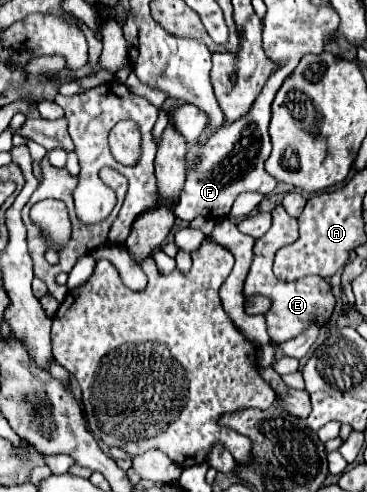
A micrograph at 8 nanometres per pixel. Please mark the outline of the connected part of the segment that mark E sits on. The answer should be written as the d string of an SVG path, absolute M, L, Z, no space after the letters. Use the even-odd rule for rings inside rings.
M277 206L273 212L273 226L269 228L269 232L261 238L255 240L255 258L253 264L249 268L245 286L243 286L243 296L245 300L249 300L251 296L265 296L269 300L273 300L273 308L269 308L269 312L265 312L265 320L267 320L267 332L271 342L281 344L285 340L291 340L295 336L299 336L301 332L305 332L305 328L309 328L309 324L317 324L319 328L325 328L331 322L331 314L335 310L335 296L331 294L331 286L325 282L325 278L301 278L294 282L283 282L275 278L271 266L273 266L273 256L275 252L284 246L293 244L299 236L297 230L297 220L291 218L283 206Z

